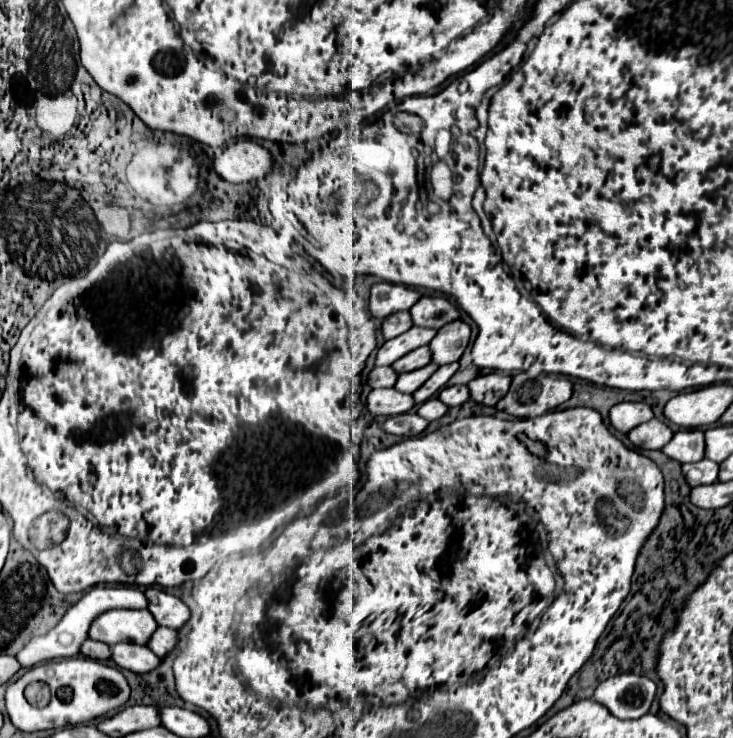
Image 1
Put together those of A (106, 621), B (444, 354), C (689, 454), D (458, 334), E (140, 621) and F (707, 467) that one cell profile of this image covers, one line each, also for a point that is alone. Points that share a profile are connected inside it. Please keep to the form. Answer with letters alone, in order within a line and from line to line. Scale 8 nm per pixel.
A E
B D
C
F

